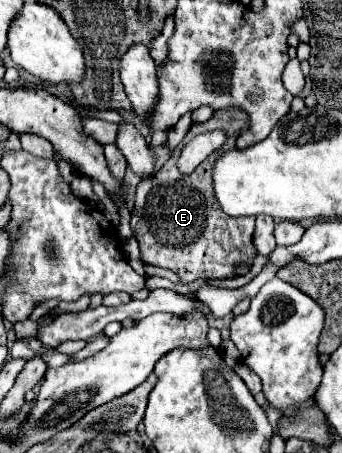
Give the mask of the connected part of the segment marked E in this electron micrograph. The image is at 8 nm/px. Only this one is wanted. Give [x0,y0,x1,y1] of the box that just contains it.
[131,108,257,284]

